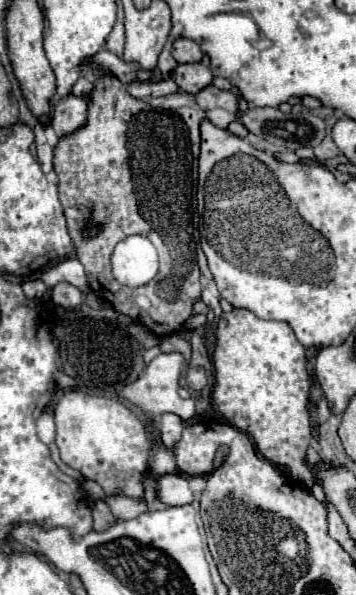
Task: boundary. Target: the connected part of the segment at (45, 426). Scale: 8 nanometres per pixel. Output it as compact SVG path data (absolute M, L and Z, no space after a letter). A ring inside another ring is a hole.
M42 412L40 418L38 418L38 438L44 442L44 444L50 444L54 442L54 418L52 418L52 412Z

